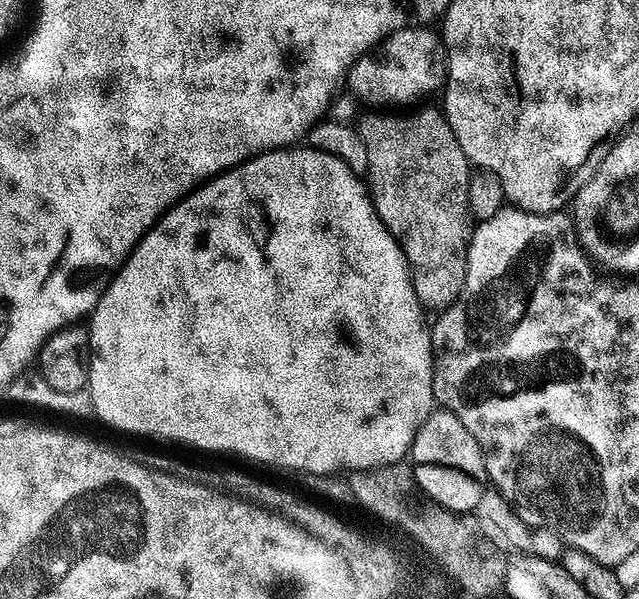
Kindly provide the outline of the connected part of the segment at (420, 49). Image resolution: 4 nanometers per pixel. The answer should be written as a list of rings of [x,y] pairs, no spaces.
[[[408,25],[395,31],[383,40],[381,46],[374,53],[361,55],[347,74],[346,86],[363,103],[368,103],[371,109],[397,109],[393,107],[407,107],[410,103],[419,103],[431,94],[442,92],[447,82],[447,51],[438,30],[430,31],[427,25]]]

